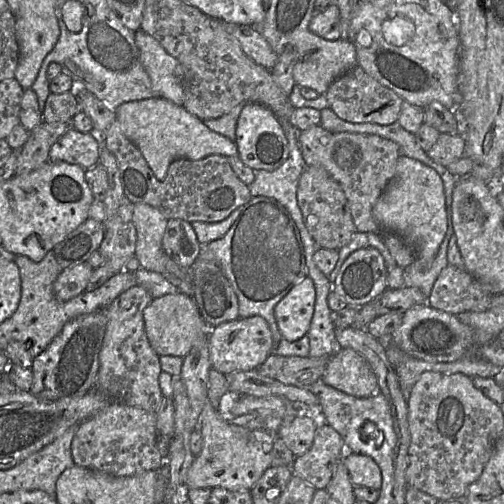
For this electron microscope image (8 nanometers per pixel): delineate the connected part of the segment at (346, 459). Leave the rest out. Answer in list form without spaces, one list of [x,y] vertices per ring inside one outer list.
[[[347,451],[342,460],[354,486],[365,486],[375,490],[381,488],[381,470],[370,456]]]

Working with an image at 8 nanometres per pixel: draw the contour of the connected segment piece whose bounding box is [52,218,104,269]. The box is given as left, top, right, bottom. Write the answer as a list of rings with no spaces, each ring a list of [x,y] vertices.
[[[87,218],[52,249],[62,269],[87,261],[99,249],[104,237],[104,224]]]

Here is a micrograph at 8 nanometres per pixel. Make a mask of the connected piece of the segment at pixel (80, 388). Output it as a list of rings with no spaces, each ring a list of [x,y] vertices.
[[[102,308],[67,322],[48,347],[33,358],[33,382],[29,392],[42,400],[54,401],[63,397],[83,396],[94,389],[107,321],[106,308]]]

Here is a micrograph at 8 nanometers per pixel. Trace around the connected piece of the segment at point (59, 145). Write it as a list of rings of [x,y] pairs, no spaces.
[[[74,128],[68,129],[50,148],[50,162],[66,162],[84,170],[98,164],[102,146],[102,134],[91,130],[82,133]]]

